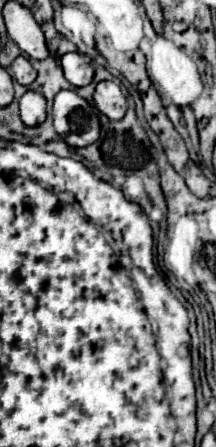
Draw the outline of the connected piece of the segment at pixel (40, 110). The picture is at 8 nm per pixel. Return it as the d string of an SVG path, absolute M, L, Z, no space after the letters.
M28 90L20 98L20 118L24 126L40 126L46 120L46 100L34 90Z

